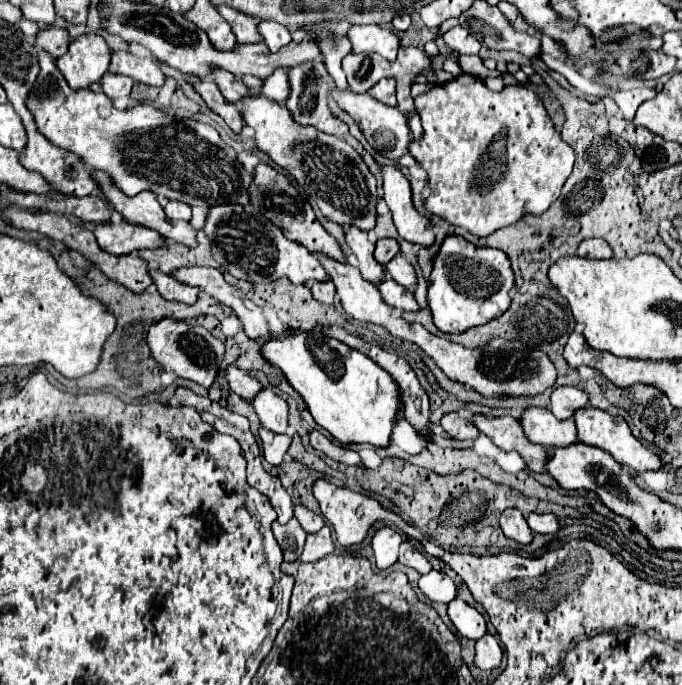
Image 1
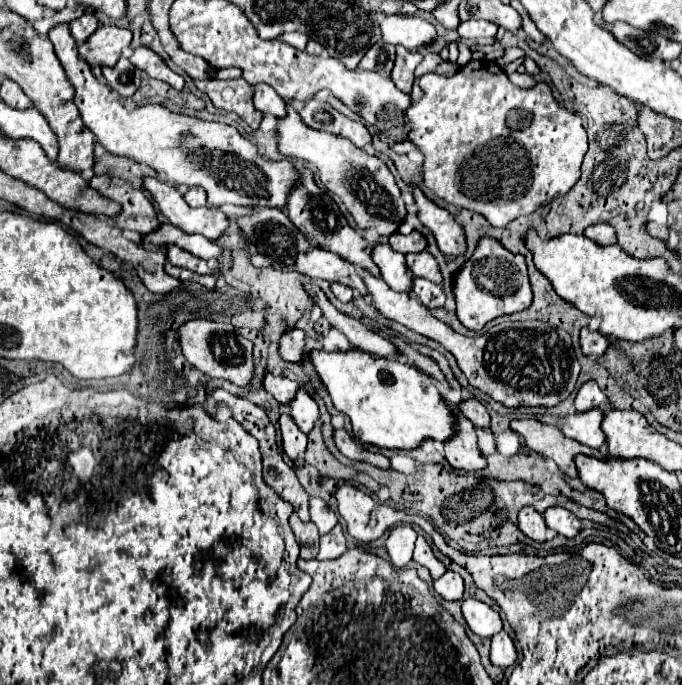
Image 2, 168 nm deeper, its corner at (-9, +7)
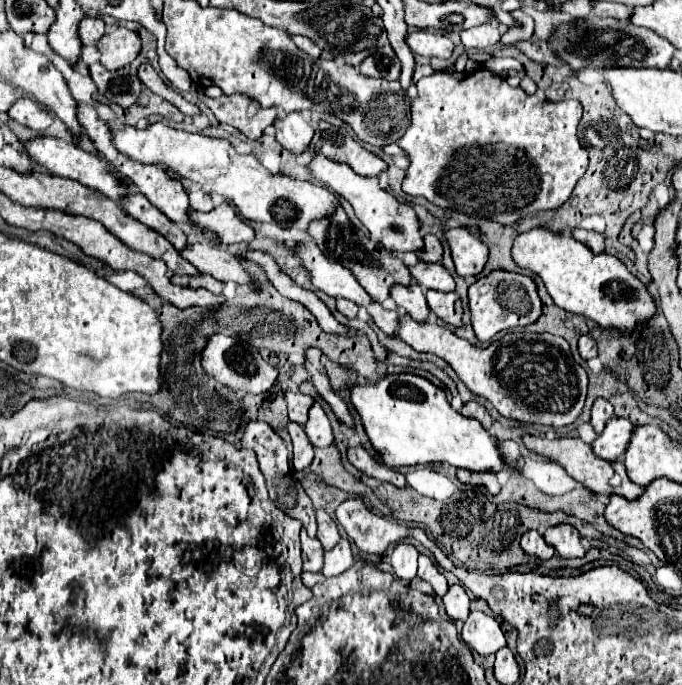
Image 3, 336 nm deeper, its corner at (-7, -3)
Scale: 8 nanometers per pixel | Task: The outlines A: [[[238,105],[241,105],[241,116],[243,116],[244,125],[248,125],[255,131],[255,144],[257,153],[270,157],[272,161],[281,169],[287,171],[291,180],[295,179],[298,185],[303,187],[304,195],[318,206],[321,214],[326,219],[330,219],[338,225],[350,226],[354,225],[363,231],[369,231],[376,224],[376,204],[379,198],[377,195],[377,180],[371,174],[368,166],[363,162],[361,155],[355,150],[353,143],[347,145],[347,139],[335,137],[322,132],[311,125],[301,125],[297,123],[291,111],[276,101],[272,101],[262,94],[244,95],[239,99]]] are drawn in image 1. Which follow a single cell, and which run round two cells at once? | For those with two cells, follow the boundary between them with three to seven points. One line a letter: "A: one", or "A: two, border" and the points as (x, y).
A: one

